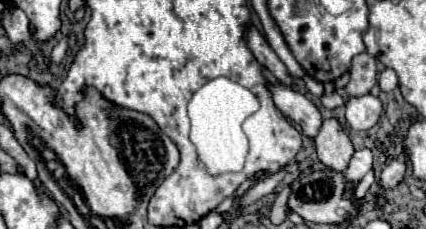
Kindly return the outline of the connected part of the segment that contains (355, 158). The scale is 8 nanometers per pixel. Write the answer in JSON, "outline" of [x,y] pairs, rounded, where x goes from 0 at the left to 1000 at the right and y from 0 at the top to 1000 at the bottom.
{"outline":[[[864,646],[836,655],[836,664],[826,672],[822,716],[817,716],[817,742],[812,742],[812,769],[817,769],[822,786],[831,786],[831,803],[817,812],[817,847],[812,847],[812,856],[822,856],[822,821],[831,821],[836,795],[850,786],[854,760],[873,734],[873,690],[878,690],[878,681],[873,681],[873,664],[869,664]]]}

